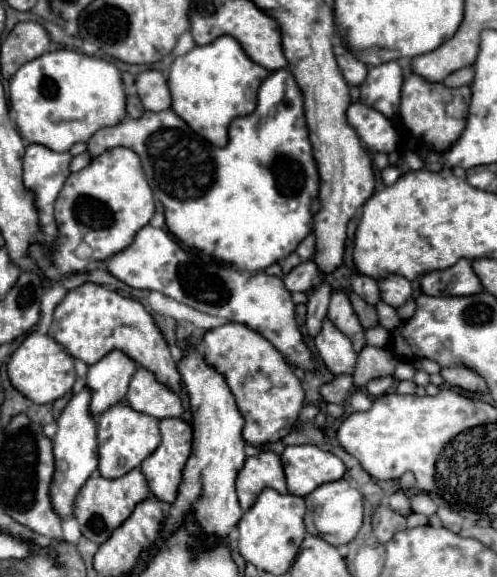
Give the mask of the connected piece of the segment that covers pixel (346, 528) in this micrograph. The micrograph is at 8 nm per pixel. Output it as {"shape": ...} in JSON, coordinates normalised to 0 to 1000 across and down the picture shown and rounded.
{"shape":[[[700,832],[648,839],[644,846],[636,846],[632,853],[616,860],[616,873],[624,880],[624,898],[628,898],[628,915],[632,915],[628,925],[652,932],[660,943],[684,946],[684,943],[708,939],[716,922],[728,912],[728,894],[732,894],[728,856]]]}

